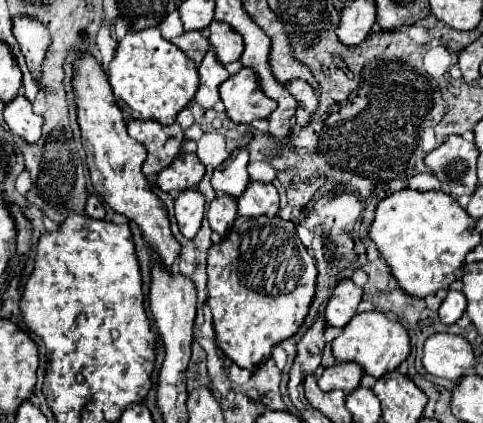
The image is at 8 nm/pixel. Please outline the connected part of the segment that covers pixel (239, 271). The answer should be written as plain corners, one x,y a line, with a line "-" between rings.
239,216
231,228
231,232
223,238
223,242
213,244
209,248
207,258
207,288
209,288
209,308
215,322
217,346
231,358
239,368
255,370
257,364
265,362
271,356
273,346
293,336
303,324
313,294
315,294
315,278
317,268
307,248
301,244
295,224
285,222
279,216
275,218
243,218

